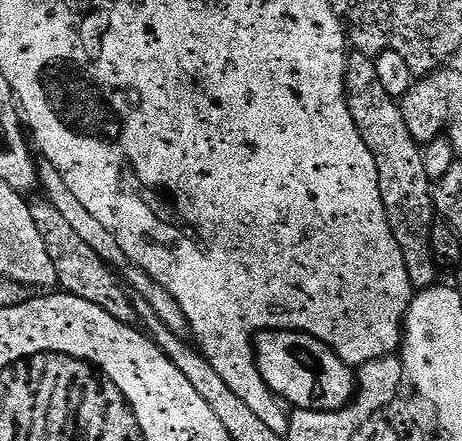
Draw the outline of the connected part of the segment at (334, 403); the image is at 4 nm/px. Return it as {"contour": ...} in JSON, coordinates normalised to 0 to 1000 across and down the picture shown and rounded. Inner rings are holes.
{"contour":[[[565,748],[550,766],[554,832],[600,902],[643,930],[742,930],[762,909],[775,873],[764,832],[753,830],[701,776],[645,748]]]}

